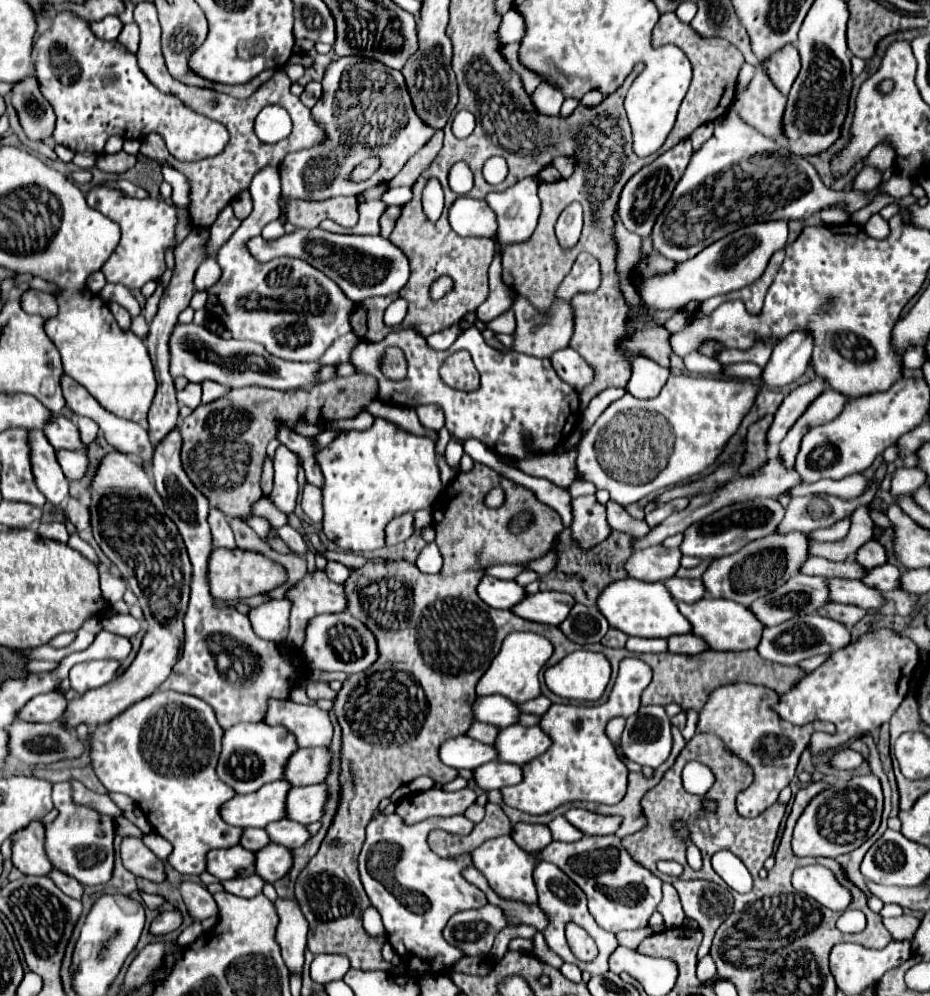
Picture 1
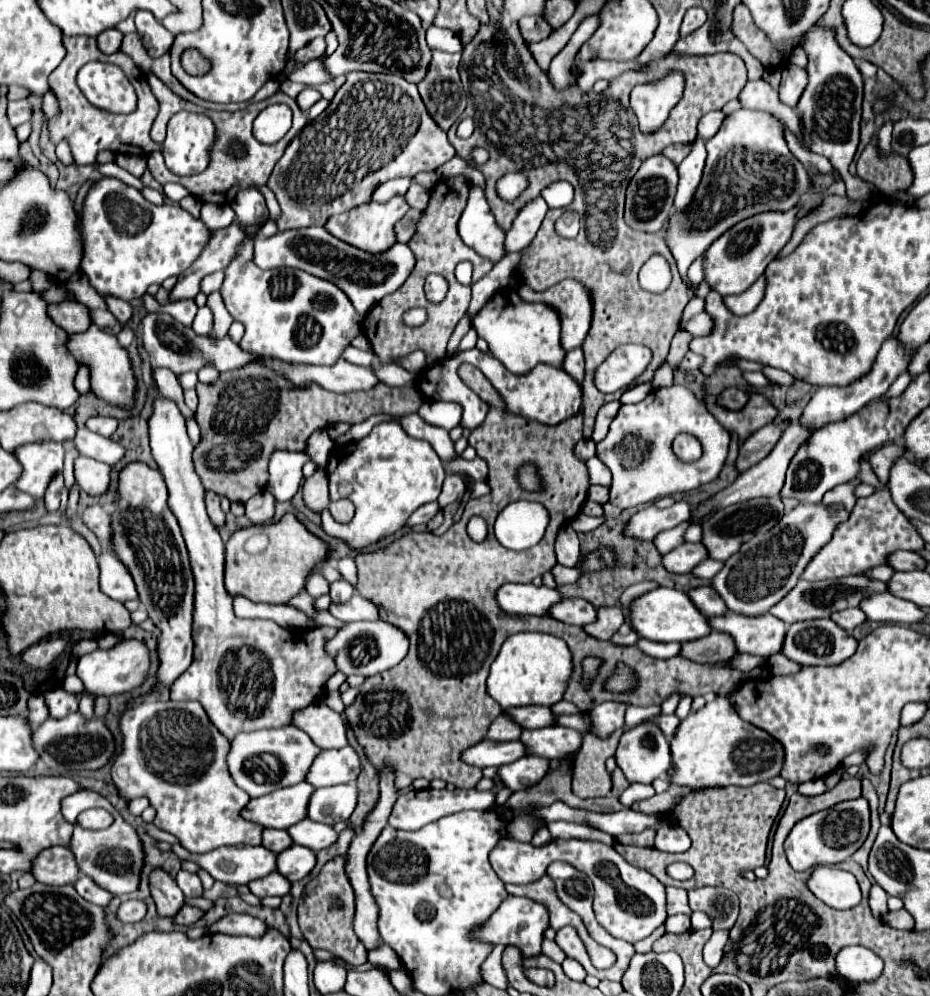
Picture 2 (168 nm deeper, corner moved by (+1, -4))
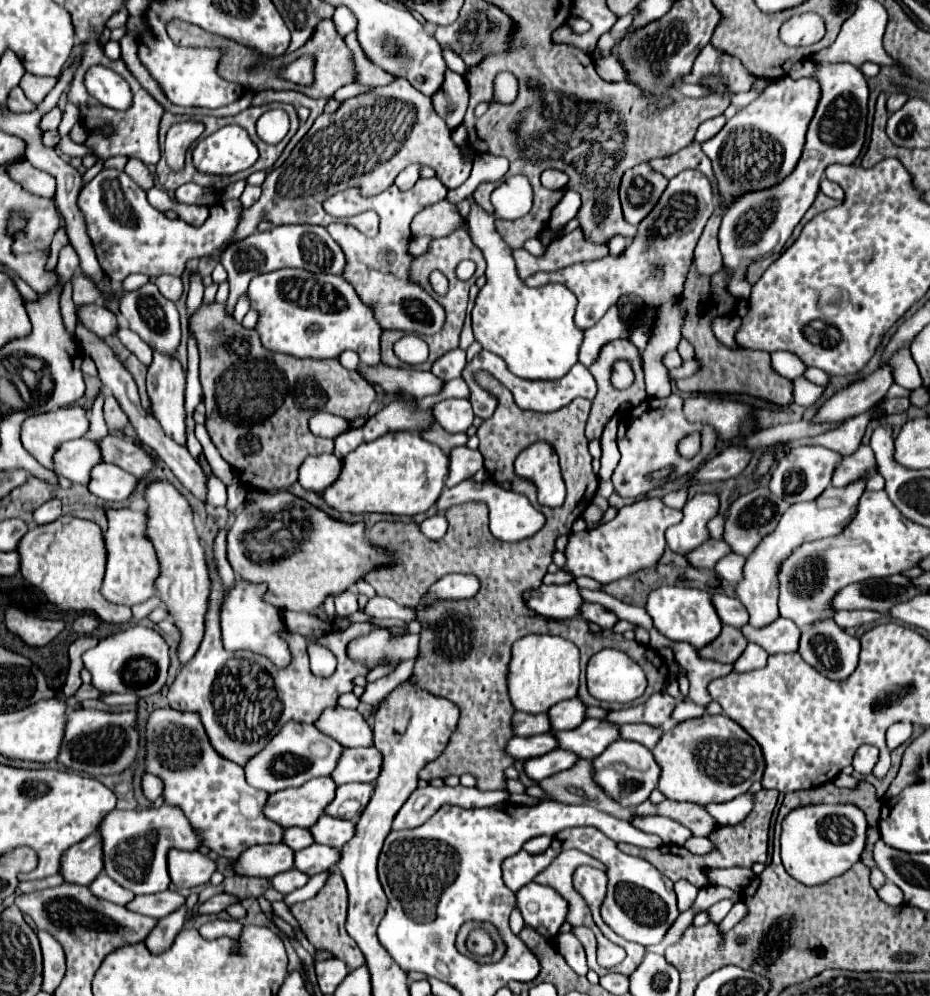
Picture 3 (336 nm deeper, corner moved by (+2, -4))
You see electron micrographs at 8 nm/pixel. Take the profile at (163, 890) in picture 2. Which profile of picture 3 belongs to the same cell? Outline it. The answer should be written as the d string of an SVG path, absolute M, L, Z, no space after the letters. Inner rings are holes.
M186 906L178 908L176 912L172 912L166 918L160 918L158 926L150 932L150 936L144 942L150 952L160 954L162 950L166 950L166 946L170 946L170 942L174 942L174 938L178 936L178 932L184 926L184 912L186 912Z

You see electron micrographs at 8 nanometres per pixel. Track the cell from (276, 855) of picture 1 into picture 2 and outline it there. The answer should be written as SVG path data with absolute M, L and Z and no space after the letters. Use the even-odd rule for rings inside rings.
M289 846L287 850L277 854L279 862L277 862L277 872L285 874L285 878L289 878L289 882L297 882L301 878L305 878L311 868L315 866L315 852L303 846Z

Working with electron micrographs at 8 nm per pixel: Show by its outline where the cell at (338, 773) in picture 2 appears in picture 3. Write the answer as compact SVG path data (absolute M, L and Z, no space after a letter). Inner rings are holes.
M346 748L332 778L336 784L374 782L382 770L382 754L370 748Z

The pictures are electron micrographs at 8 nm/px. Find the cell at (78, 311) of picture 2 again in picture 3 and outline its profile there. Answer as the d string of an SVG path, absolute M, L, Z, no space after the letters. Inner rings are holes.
M86 304L86 306L82 306L82 310L78 310L78 318L82 318L84 326L90 326L90 330L94 334L98 334L100 338L118 332L116 316L102 304Z

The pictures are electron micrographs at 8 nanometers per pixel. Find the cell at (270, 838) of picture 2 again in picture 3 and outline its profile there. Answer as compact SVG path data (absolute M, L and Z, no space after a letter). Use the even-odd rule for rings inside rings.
M288 828L284 832L284 840L292 850L302 850L314 844L314 836L310 836L308 828Z

